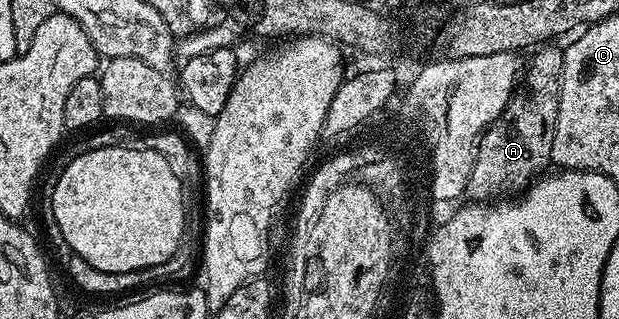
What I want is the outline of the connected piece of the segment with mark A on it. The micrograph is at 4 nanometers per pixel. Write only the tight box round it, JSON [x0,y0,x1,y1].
[466,43,564,203]

